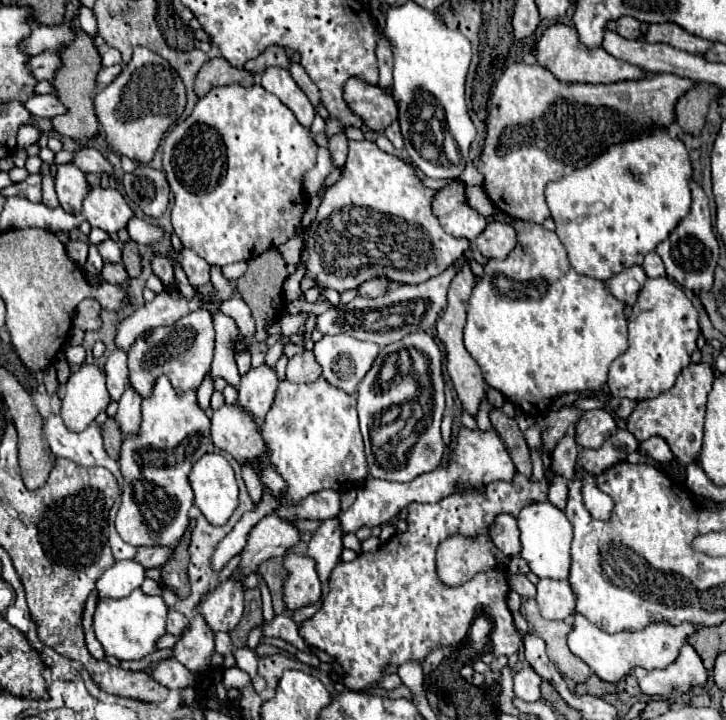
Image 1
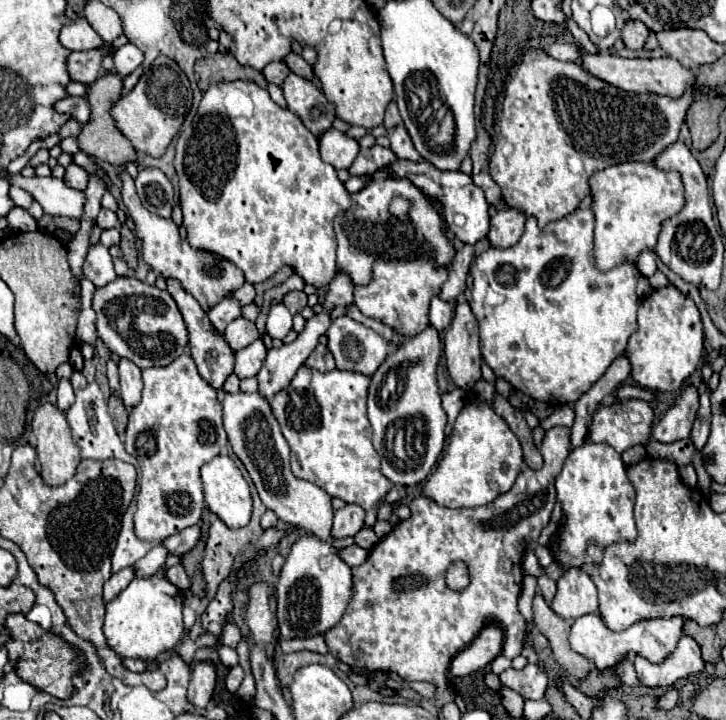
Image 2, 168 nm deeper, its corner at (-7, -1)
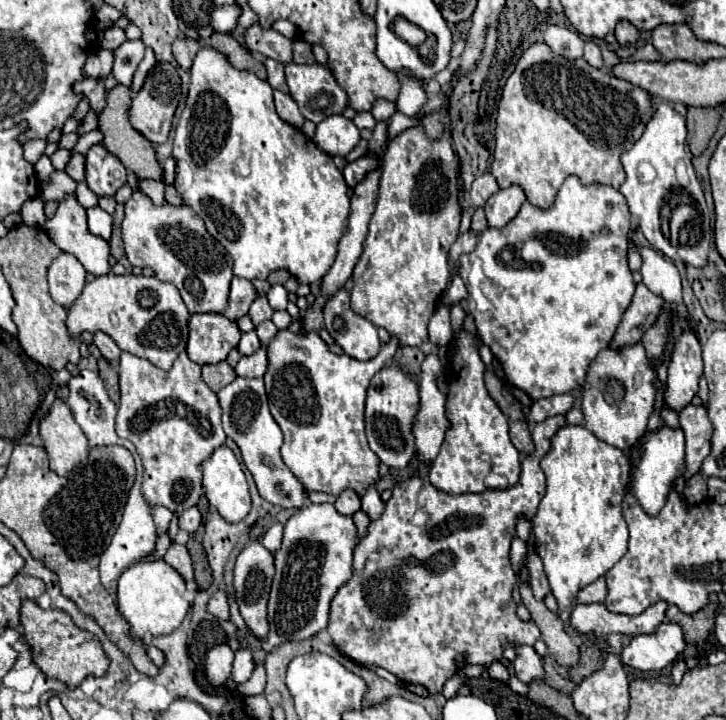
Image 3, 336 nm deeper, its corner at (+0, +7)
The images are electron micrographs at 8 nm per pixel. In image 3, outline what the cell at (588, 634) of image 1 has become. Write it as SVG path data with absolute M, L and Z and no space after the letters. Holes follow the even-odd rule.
M658 602L638 616L624 616L608 612L604 604L576 604L570 614L570 626L582 636L596 638L604 638L606 634L654 634L656 628L666 620L666 608L666 602Z

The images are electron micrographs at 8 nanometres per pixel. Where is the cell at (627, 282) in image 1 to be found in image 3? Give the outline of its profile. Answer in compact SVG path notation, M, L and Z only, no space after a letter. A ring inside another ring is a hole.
M640 246L640 254L642 254L642 282L646 284L646 288L656 294L656 296L662 296L666 302L676 302L678 304L678 312L680 312L680 318L690 322L690 314L684 306L684 300L682 300L682 286L680 286L680 274L674 266L672 260L668 260L666 256L658 254L656 250L652 248L642 248Z

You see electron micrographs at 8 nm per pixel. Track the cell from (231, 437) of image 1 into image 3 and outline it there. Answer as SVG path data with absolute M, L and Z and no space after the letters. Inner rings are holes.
M236 378L228 386L224 386L218 394L218 402L222 408L222 424L228 438L236 442L242 452L242 460L254 482L258 486L260 496L280 508L304 508L308 502L308 490L304 484L290 472L280 456L282 446L282 430L268 410L268 396L264 390L262 378Z

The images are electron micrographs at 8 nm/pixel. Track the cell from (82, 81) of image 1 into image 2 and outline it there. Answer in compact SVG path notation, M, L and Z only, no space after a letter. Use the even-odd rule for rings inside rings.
M103 74L99 76L91 86L89 86L89 92L87 92L87 100L91 104L91 122L87 122L77 138L79 142L79 148L89 154L89 156L95 156L103 162L109 162L113 166L125 166L129 162L135 162L137 164L137 152L135 148L131 146L131 142L119 132L119 128L115 126L115 120L111 116L111 108L113 104L121 98L121 92L123 92L123 78L117 76L117 74Z

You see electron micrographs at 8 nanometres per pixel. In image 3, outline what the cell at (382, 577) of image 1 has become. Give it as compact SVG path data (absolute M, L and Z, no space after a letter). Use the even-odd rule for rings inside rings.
M552 416L546 418L544 422L536 424L532 430L532 440L536 446L536 452L526 456L522 460L522 472L520 472L520 480L504 490L484 490L480 494L444 494L438 488L434 488L428 480L422 478L408 478L404 482L398 482L392 488L392 498L386 504L384 514L378 520L372 520L368 526L368 534L356 544L354 548L354 568L352 568L352 578L336 592L332 606L330 606L330 624L328 624L328 634L334 642L334 646L348 658L356 660L358 664L366 664L366 666L382 666L388 672L392 672L394 676L398 676L400 680L406 682L414 682L414 684L422 684L430 694L440 694L444 682L454 676L456 672L456 658L464 652L470 652L470 664L490 664L494 660L502 658L502 650L506 644L514 646L534 646L534 642L540 638L540 630L532 620L520 620L516 614L516 604L512 600L512 590L516 586L516 576L510 568L510 560L508 560L508 552L510 552L510 544L516 538L516 522L520 516L524 516L526 520L532 520L536 516L538 504L542 500L542 492L546 490L546 480L542 476L542 468L538 468L542 456L546 456L546 452L552 446L552 438L558 432L558 428L566 426L566 418L564 416Z

